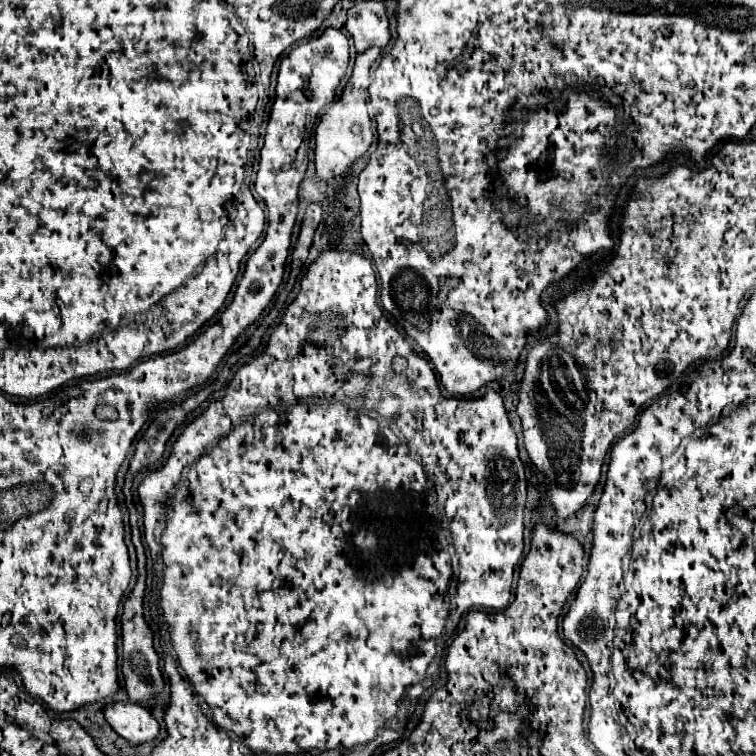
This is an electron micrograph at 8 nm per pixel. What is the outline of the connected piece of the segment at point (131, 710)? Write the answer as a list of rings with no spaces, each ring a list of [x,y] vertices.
[[[132,700],[114,702],[106,706],[104,716],[108,724],[114,728],[114,732],[132,746],[152,742],[160,734],[160,724],[156,722],[156,718],[144,706]]]

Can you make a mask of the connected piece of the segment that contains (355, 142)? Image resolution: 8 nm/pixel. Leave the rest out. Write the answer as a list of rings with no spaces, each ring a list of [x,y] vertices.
[[[368,48],[364,54],[356,56],[356,64],[350,76],[350,82],[342,90],[342,96],[324,110],[324,116],[316,128],[316,148],[314,148],[314,164],[316,176],[324,182],[342,176],[350,170],[370,148],[374,140],[374,122],[366,108],[368,100],[368,86],[370,86],[370,68],[378,60],[380,48]]]

